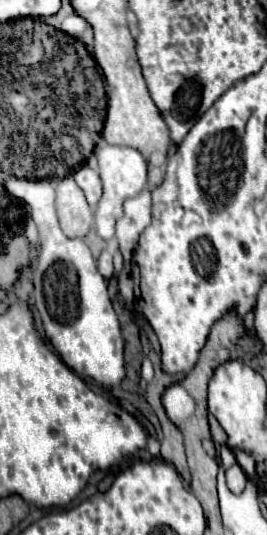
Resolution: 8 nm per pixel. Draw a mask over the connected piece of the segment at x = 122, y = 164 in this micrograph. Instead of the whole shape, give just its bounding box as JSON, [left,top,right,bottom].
[95,145,147,239]

